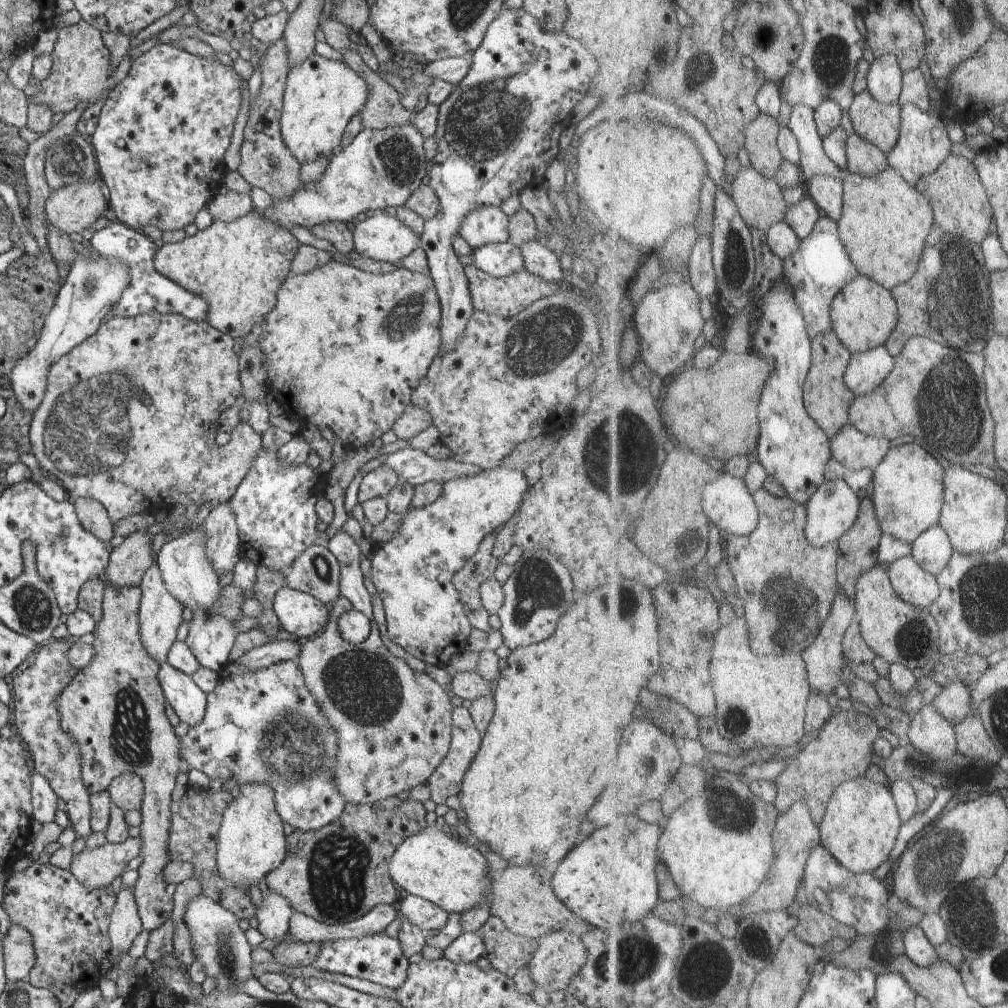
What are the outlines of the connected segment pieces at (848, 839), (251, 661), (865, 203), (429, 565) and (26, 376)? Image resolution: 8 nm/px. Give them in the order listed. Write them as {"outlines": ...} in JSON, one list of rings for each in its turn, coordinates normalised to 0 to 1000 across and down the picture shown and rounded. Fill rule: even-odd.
{"outlines":[[[[861,770],[840,775],[831,782],[823,796],[817,816],[813,817],[818,838],[842,863],[847,866],[865,866],[875,857],[885,853],[896,823],[897,812],[885,782],[865,775]]],[[[273,635],[248,645],[237,653],[237,657],[246,666],[256,666],[279,656],[295,656],[301,635]]],[[[883,166],[882,169],[879,169],[877,172],[865,176],[859,176],[852,172],[845,172],[843,176],[838,178],[838,190],[838,212],[835,219],[832,220],[834,236],[837,238],[843,253],[846,254],[847,261],[850,262],[851,267],[854,269],[854,273],[860,273],[867,276],[870,280],[873,280],[876,284],[881,285],[885,289],[891,284],[900,282],[914,267],[914,260],[918,254],[918,249],[921,246],[921,236],[923,236],[923,232],[925,232],[927,221],[930,221],[931,213],[929,212],[924,198],[921,197],[910,186],[907,186],[905,182],[901,181],[893,169],[886,166]]],[[[506,461],[480,465],[475,470],[439,476],[438,491],[427,501],[405,506],[390,534],[379,542],[373,541],[369,552],[369,578],[381,599],[383,627],[387,635],[400,643],[405,650],[419,655],[423,660],[441,663],[450,649],[461,646],[467,620],[455,588],[447,579],[450,569],[474,547],[476,538],[509,516],[525,485],[518,465]]],[[[93,250],[91,256],[85,258],[77,252],[45,316],[38,340],[25,354],[18,357],[9,371],[12,388],[24,408],[35,410],[41,403],[52,363],[97,328],[101,317],[120,296],[127,281],[126,265],[122,261],[118,263],[116,257],[107,257]]]]}

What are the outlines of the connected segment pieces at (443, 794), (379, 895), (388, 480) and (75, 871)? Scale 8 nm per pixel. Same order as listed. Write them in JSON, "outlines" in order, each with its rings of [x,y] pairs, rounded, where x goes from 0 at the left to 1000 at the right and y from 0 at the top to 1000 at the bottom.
{"outlines":[[[[458,700],[447,707],[449,724],[444,749],[424,775],[428,794],[435,798],[442,796],[457,786],[460,768],[472,751],[478,737],[478,730],[471,722],[464,703]]],[[[394,791],[370,797],[368,800],[373,804],[373,808],[367,810],[373,812],[375,815],[379,813],[375,823],[365,823],[363,827],[359,827],[359,823],[353,823],[353,819],[349,819],[351,829],[347,829],[345,819],[341,819],[337,813],[331,813],[315,825],[310,825],[310,829],[307,825],[298,827],[298,831],[292,833],[294,837],[288,835],[286,847],[280,857],[266,865],[263,870],[267,883],[282,889],[292,904],[304,907],[324,919],[341,918],[362,909],[373,899],[389,898],[394,893],[394,888],[389,871],[386,869],[386,852],[405,826],[415,826],[423,818],[424,805],[418,796],[409,793],[400,796]]],[[[377,462],[367,468],[362,474],[355,475],[357,484],[355,495],[359,500],[362,497],[383,493],[397,479],[395,472],[385,462]]],[[[128,830],[121,836],[108,834],[98,841],[84,843],[73,848],[70,867],[87,884],[109,879],[116,869],[122,868],[128,855],[139,848],[140,831]]]]}

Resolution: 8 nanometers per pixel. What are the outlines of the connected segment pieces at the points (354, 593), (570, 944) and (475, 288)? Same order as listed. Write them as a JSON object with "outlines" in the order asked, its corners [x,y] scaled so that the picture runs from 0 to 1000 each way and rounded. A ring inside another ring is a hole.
{"outlines":[[[[335,527],[331,534],[326,536],[324,544],[335,556],[337,563],[336,585],[352,606],[359,607],[367,616],[370,615],[368,591],[361,581],[360,568],[357,564],[356,537],[345,532],[343,528]]],[[[565,923],[545,924],[542,928],[534,931],[533,937],[531,946],[523,957],[528,973],[533,979],[540,980],[544,984],[562,984],[566,971],[582,954],[582,943],[575,928],[565,925]]],[[[468,263],[460,264],[460,266],[471,309],[494,314],[511,314],[535,297],[550,293],[555,286],[554,282],[539,278],[521,267],[504,275],[488,275]]]]}

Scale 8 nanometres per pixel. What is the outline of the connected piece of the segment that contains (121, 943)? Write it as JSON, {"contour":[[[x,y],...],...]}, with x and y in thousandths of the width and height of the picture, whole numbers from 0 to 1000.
{"contour":[[[121,880],[115,891],[112,907],[109,909],[110,917],[108,918],[110,936],[108,949],[112,952],[113,957],[120,955],[122,947],[128,945],[133,933],[143,923],[131,882]]]}

